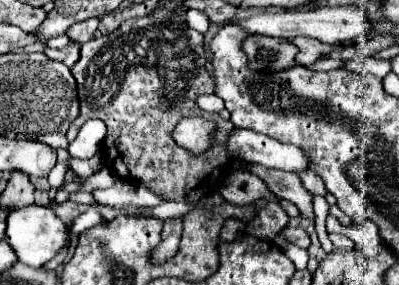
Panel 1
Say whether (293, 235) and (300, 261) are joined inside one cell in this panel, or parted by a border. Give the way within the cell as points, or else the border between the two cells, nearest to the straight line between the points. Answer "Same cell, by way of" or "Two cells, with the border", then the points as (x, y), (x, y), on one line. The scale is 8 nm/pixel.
Two cells, with the border (288, 243), (294, 244), (295, 246), (298, 246), (302, 249), (308, 249)

